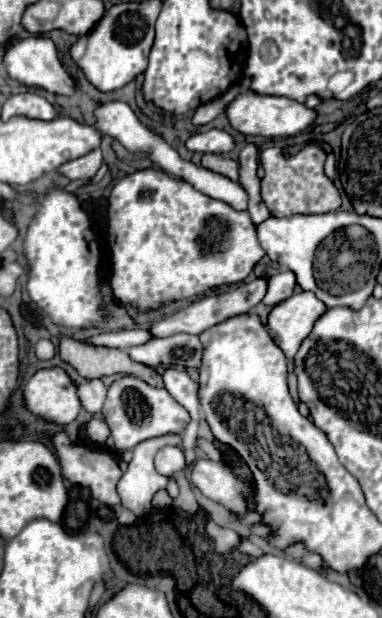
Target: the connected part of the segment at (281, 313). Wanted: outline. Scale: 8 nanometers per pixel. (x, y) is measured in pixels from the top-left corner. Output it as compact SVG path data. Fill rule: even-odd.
M312 292L292 294L288 300L270 310L266 324L268 334L288 360L294 358L302 340L310 334L316 318L320 318L322 312L324 304L312 296Z

